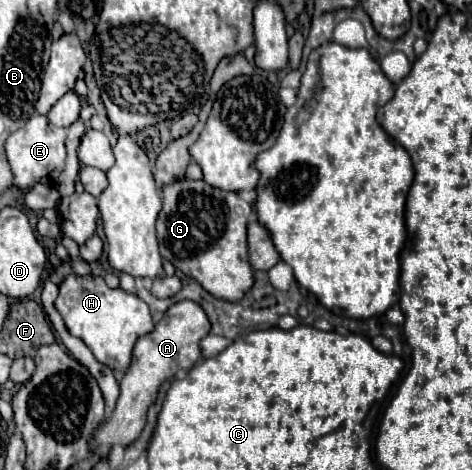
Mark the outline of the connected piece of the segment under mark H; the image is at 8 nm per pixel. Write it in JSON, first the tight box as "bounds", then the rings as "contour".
{"bounds":[54,275,154,371],"contour":[[[68,275],[58,289],[54,307],[62,315],[68,333],[82,339],[100,363],[110,369],[126,371],[136,339],[154,329],[148,305],[138,295],[126,293],[120,287],[110,289],[102,277],[94,275]]]}

